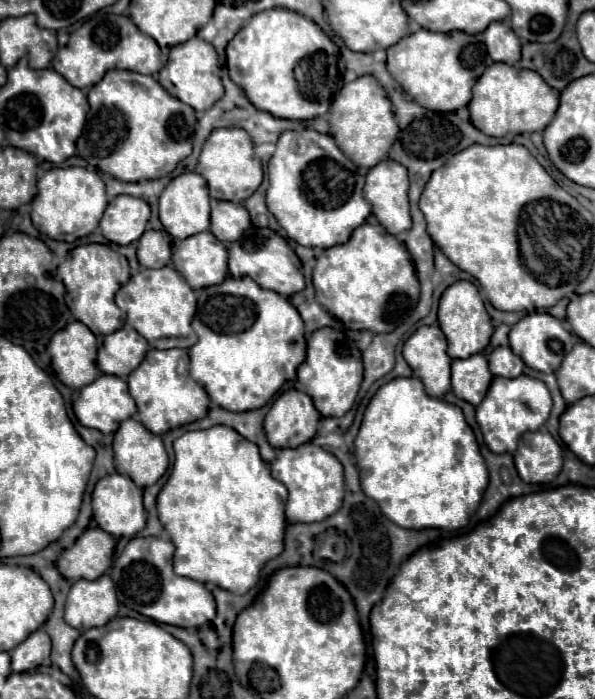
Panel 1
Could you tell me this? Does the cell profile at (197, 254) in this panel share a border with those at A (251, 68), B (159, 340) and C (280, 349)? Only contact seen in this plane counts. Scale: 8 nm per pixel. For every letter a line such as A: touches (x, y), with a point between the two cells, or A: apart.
A: apart
B: touches (183, 277)
C: touches (214, 284)

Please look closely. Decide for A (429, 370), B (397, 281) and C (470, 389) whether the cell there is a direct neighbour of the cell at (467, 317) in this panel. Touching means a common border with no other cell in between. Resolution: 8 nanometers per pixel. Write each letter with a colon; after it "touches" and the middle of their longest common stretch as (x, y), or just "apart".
A: touches (445, 340)
B: apart
C: touches (467, 356)

